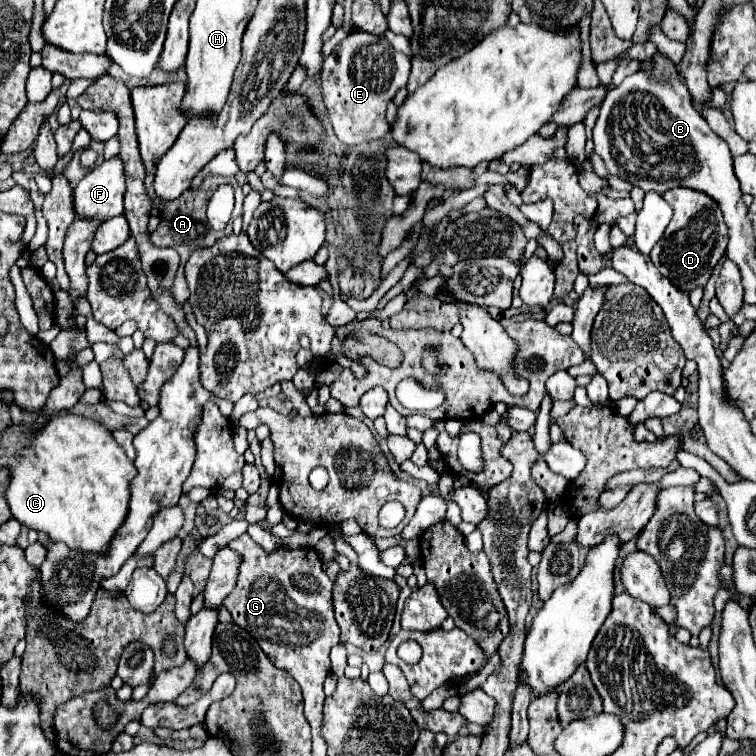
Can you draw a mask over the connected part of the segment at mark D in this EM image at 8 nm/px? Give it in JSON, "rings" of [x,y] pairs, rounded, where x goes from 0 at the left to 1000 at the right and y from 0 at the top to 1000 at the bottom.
{"rings":[[[889,249],[876,257],[876,262],[889,272],[892,286],[873,315],[873,320],[862,328],[860,341],[862,349],[884,365],[884,370],[902,386],[915,386],[923,378],[934,378],[942,365],[944,352],[960,336],[963,302],[955,291],[955,280],[942,262],[926,257],[913,249]]]}

